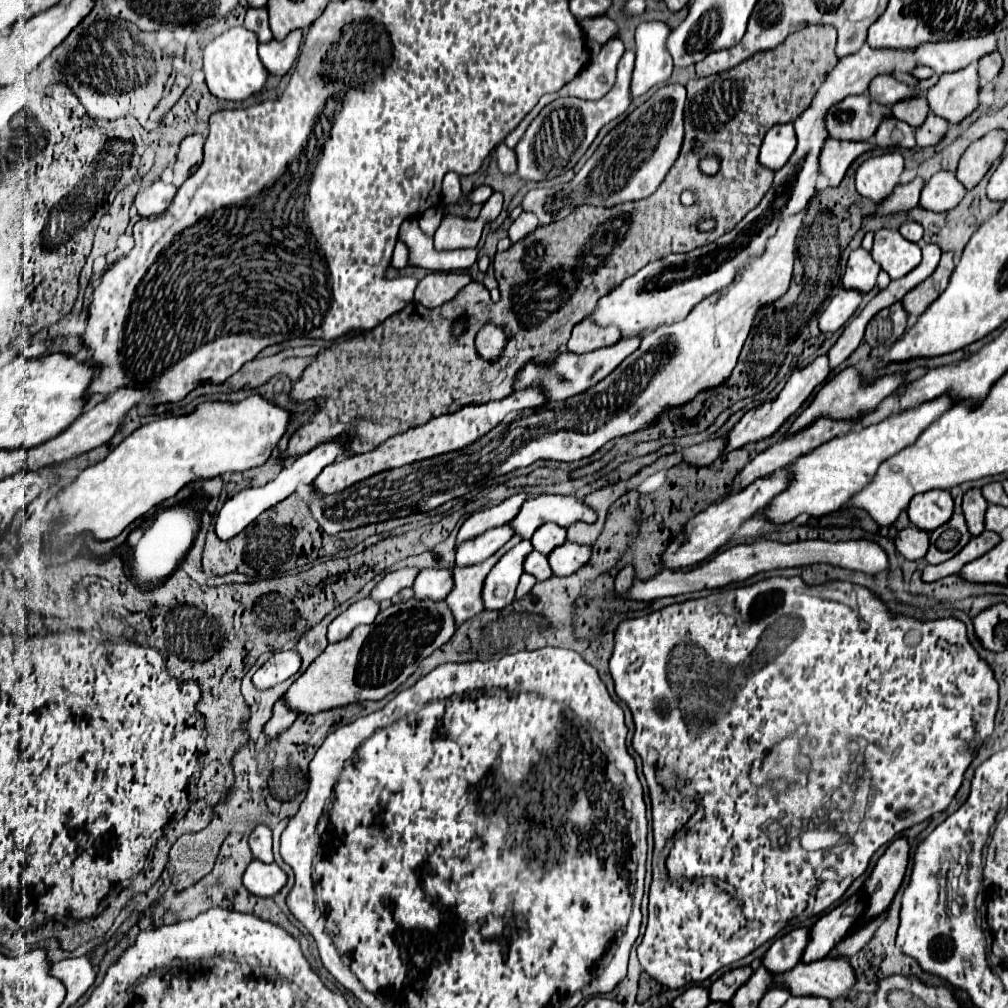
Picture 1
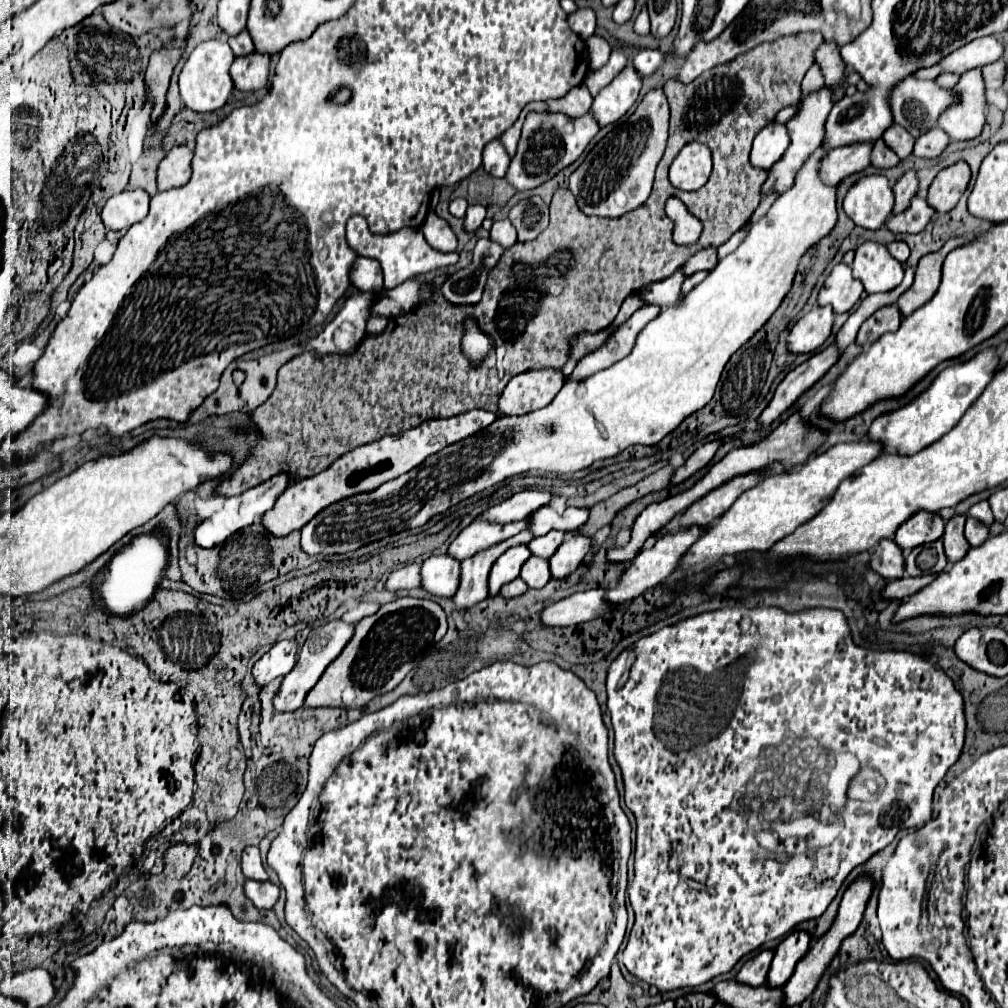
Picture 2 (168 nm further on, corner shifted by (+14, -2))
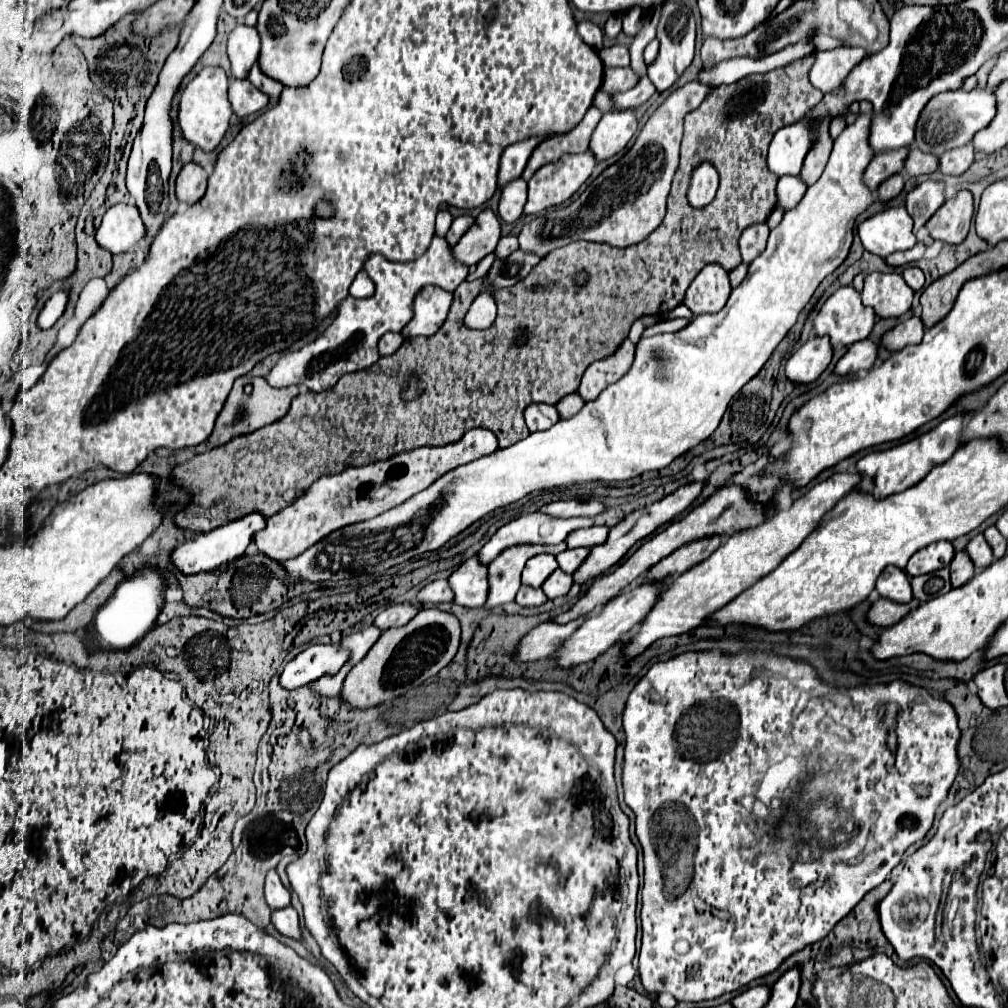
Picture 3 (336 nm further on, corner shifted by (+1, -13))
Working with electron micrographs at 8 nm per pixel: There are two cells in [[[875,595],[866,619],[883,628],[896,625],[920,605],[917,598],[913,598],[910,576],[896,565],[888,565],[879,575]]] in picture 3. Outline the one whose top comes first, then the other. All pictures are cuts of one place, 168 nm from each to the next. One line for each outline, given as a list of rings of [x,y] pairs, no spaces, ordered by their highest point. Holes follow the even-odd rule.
[[[888,565],[877,578],[875,595],[896,603],[909,603],[914,599],[910,576],[905,569]]]
[[[875,596],[871,599],[872,605],[866,615],[866,619],[872,624],[883,628],[896,625],[903,617],[908,615],[913,609],[919,607],[917,598],[909,603],[896,603],[885,597]]]

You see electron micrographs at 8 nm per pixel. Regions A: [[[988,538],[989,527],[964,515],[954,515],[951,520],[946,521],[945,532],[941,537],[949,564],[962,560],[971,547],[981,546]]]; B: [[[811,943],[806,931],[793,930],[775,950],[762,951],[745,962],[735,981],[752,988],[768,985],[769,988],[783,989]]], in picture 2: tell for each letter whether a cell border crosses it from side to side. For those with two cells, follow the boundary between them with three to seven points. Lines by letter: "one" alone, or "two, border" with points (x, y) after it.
A: two, border (966, 517), (964, 520), (963, 536), (971, 546)
B: two, border (773, 951), (765, 980), (766, 984)

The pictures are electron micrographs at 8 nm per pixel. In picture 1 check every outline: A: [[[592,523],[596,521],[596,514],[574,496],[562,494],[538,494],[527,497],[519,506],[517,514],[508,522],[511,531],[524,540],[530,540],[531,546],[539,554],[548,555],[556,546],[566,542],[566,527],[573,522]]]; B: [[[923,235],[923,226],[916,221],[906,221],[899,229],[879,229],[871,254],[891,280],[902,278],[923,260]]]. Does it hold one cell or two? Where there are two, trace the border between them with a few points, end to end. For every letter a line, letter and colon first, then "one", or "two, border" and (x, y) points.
A: two, border (565, 528), (552, 522), (543, 523), (531, 535), (530, 540)
B: two, border (899, 229), (907, 239), (919, 243)

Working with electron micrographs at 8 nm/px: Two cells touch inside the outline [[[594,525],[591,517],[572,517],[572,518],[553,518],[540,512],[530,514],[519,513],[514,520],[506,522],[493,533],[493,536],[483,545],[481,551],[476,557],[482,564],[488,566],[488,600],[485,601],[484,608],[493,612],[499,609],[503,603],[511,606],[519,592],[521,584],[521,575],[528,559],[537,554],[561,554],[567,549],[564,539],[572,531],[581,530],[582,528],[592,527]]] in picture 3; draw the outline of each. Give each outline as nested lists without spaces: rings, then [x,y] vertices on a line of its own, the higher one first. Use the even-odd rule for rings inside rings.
[[[540,512],[530,514],[519,513],[514,520],[506,522],[493,533],[493,536],[483,545],[481,551],[476,557],[480,559],[482,564],[489,566],[491,561],[494,561],[497,556],[501,555],[502,551],[509,547],[518,547],[518,545],[526,544],[556,544],[564,542],[567,535],[572,534],[572,531],[581,530],[582,528],[592,527],[594,525],[591,517],[572,517],[572,518],[553,518],[549,515],[544,515]]]
[[[526,544],[518,547],[509,547],[501,552],[494,561],[488,566],[488,600],[485,601],[484,608],[493,612],[499,609],[503,603],[511,606],[519,592],[521,584],[521,575],[528,559],[537,554],[561,554],[567,549],[567,545],[556,544]]]

